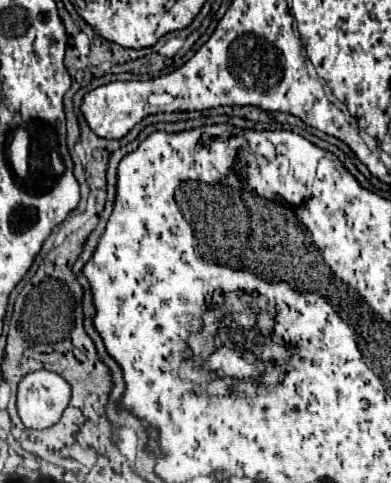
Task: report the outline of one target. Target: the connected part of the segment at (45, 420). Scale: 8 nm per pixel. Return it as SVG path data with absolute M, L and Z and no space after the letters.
M36 370L18 384L18 414L26 428L44 430L54 426L70 402L70 384L50 372Z

